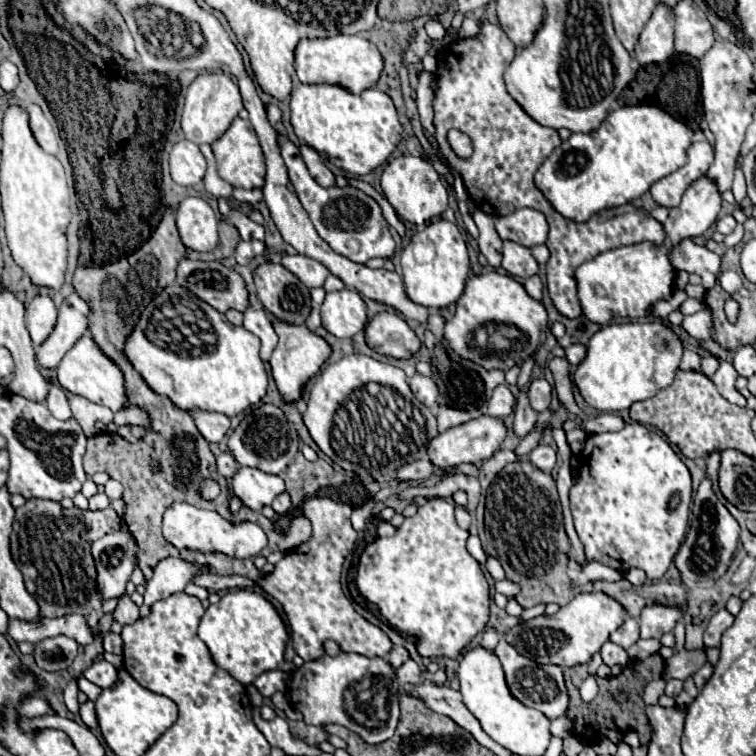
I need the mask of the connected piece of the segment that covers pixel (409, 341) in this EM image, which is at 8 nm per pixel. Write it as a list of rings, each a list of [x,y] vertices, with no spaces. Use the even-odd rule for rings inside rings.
[[[381,311],[369,319],[365,327],[365,341],[375,353],[395,359],[407,359],[421,347],[421,341],[403,317],[387,311]]]

